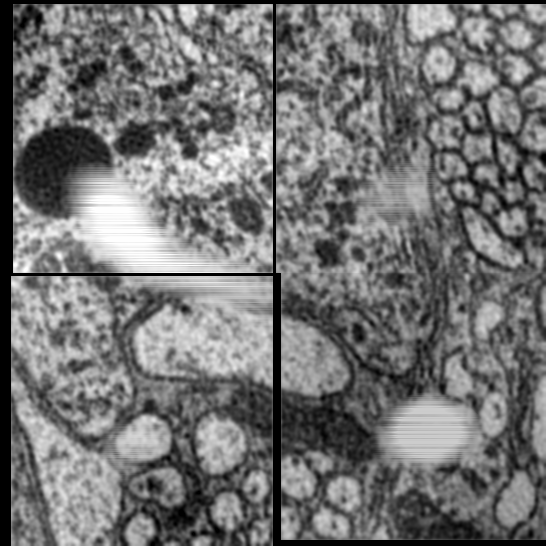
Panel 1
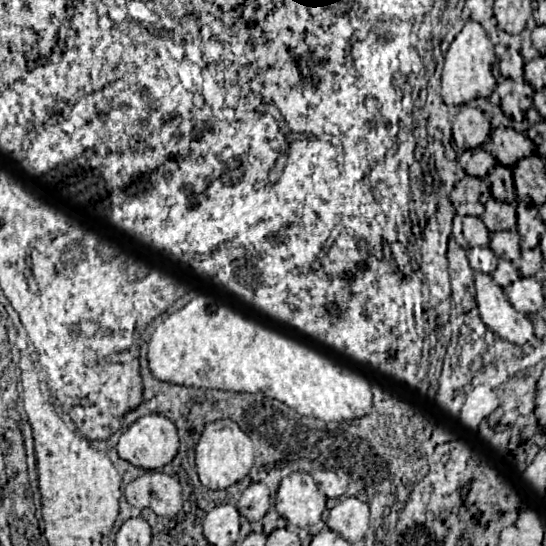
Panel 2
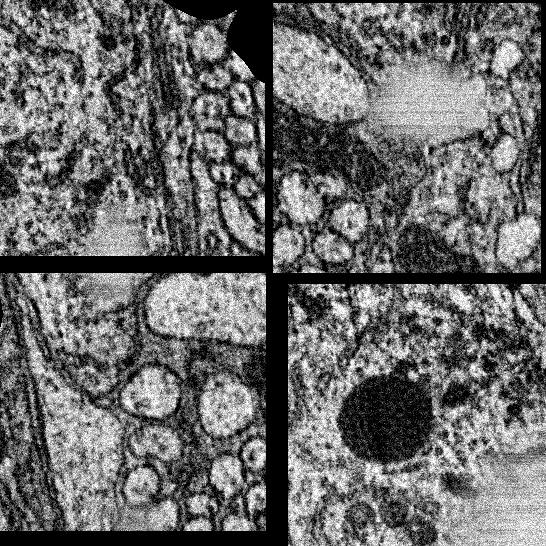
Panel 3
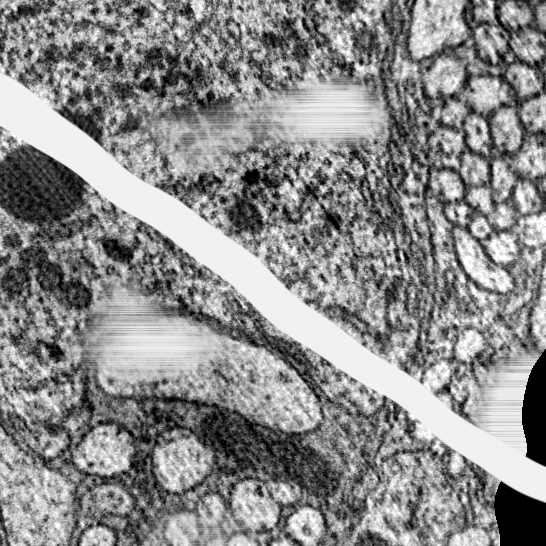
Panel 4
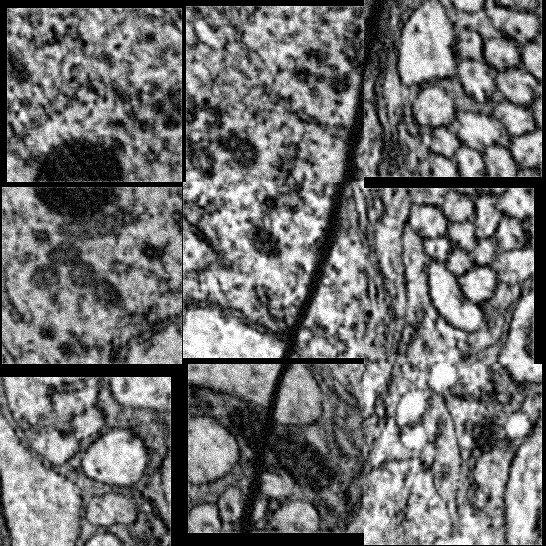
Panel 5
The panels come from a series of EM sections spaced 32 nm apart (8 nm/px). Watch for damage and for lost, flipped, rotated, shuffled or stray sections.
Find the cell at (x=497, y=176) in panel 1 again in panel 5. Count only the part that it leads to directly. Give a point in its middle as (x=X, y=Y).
(x=462, y=234)

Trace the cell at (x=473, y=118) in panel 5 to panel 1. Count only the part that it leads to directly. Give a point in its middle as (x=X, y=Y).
(x=478, y=79)

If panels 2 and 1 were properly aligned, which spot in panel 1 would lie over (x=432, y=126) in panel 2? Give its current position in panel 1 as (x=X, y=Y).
(x=400, y=68)

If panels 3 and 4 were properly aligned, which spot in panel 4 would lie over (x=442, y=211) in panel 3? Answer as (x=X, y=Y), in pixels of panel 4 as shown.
(x=395, y=519)

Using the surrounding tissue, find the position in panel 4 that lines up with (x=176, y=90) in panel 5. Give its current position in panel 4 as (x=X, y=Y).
(x=155, y=51)

